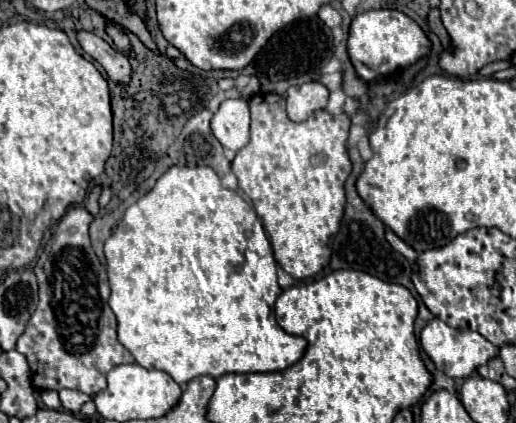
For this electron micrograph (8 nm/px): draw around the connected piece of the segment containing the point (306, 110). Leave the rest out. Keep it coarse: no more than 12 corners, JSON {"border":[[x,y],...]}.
{"border":[[318,82],[292,86],[284,94],[288,118],[306,120],[328,102]]}

